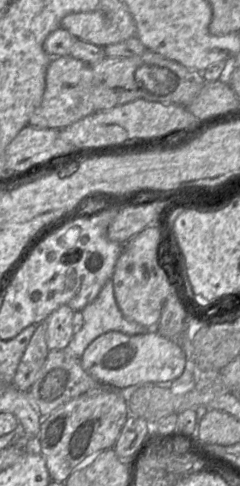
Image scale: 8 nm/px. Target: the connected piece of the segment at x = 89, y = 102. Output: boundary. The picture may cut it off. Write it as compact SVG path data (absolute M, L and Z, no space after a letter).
M56 56L47 68L42 102L30 117L28 125L63 129L88 115L115 106L117 93L94 76L90 65L71 56Z

